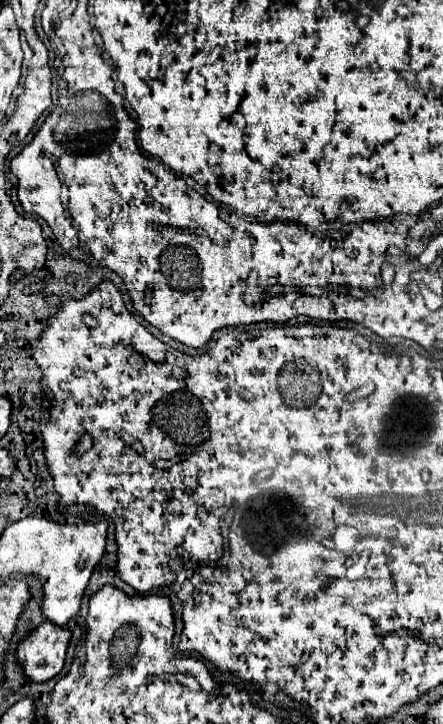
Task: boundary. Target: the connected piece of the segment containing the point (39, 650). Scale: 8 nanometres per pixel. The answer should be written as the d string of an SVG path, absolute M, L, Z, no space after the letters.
M49 621L31 631L17 645L15 653L23 673L27 673L27 677L35 683L43 683L55 677L63 669L69 637L69 629L57 627Z

